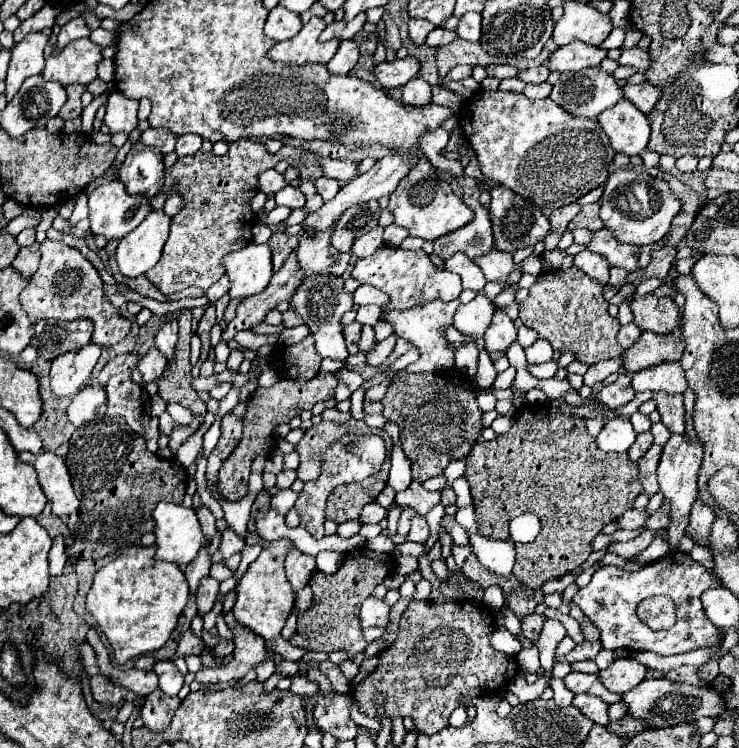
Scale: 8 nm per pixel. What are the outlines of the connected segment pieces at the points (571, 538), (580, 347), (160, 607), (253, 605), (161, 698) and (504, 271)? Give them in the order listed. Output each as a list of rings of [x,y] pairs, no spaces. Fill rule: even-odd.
[[[523,404],[515,412],[515,422],[507,434],[501,434],[491,442],[479,440],[467,458],[463,478],[471,486],[477,526],[485,538],[509,540],[509,522],[517,514],[533,512],[539,516],[539,536],[529,544],[515,544],[517,560],[513,576],[527,584],[527,588],[541,588],[545,580],[559,578],[577,570],[589,558],[591,540],[599,534],[599,530],[629,510],[631,502],[641,492],[641,484],[637,480],[637,464],[631,462],[627,454],[599,450],[595,438],[589,436],[585,428],[585,418],[551,414],[543,404]],[[503,490],[509,494],[511,506],[503,506]]]
[[[571,266],[569,270],[551,270],[537,276],[527,300],[519,302],[519,318],[527,328],[533,328],[539,338],[547,340],[555,352],[573,352],[577,360],[593,366],[601,360],[619,358],[623,348],[617,342],[619,320],[607,312],[603,286],[587,278],[585,272]]]
[[[131,546],[111,564],[103,566],[93,580],[93,586],[87,594],[87,612],[95,618],[101,632],[107,636],[113,654],[117,654],[117,664],[125,664],[131,658],[151,654],[159,650],[171,636],[177,626],[177,618],[187,604],[189,586],[185,574],[179,570],[177,564],[167,560],[155,560],[155,546]]]
[[[279,538],[269,542],[269,546],[265,546],[263,552],[259,554],[259,558],[249,564],[247,572],[237,582],[235,588],[237,594],[233,606],[235,620],[265,640],[273,640],[281,634],[295,604],[295,592],[291,590],[291,584],[285,576],[285,558],[291,548],[293,548],[293,540],[289,538]]]
[[[155,690],[143,700],[141,720],[151,732],[163,732],[169,728],[171,718],[175,716],[179,704],[181,704],[179,696],[167,696],[165,692]]]
[[[493,248],[489,254],[477,258],[475,264],[479,264],[479,268],[483,270],[487,280],[503,284],[503,290],[513,288],[513,284],[509,282],[509,276],[515,268],[515,262],[513,262],[511,254],[505,254],[505,252],[499,252],[499,250]]]

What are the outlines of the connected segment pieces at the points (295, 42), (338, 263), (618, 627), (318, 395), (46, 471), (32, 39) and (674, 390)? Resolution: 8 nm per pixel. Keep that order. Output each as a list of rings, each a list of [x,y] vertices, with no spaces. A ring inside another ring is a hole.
[[[311,18],[297,36],[293,36],[287,42],[275,44],[267,56],[273,62],[281,64],[329,64],[329,60],[335,56],[339,48],[339,40],[329,40],[325,44],[319,44],[317,38],[325,30],[325,22],[321,18]]]
[[[333,228],[323,232],[323,236],[321,234],[319,236],[303,234],[299,238],[297,256],[299,256],[299,268],[305,278],[317,276],[317,274],[341,276],[347,270],[351,254],[341,254],[329,244],[331,232],[333,232]]]
[[[669,552],[667,556],[659,558],[659,562],[651,562],[649,566],[643,566],[637,572],[627,572],[614,565],[599,568],[593,574],[591,582],[573,596],[573,602],[601,630],[601,646],[607,650],[625,648],[635,652],[647,648],[657,654],[681,654],[703,646],[715,646],[721,642],[717,628],[707,620],[699,600],[699,596],[705,590],[717,586],[719,582],[689,554]],[[653,594],[667,594],[677,606],[677,622],[667,632],[653,632],[635,614],[637,604]]]
[[[327,372],[327,374],[319,374],[311,380],[305,380],[303,384],[299,384],[297,380],[281,378],[271,388],[257,387],[249,402],[247,402],[247,414],[245,414],[245,420],[243,420],[243,436],[239,440],[239,446],[231,452],[231,456],[223,462],[223,468],[219,470],[217,490],[223,494],[225,500],[235,502],[235,500],[241,500],[247,494],[249,468],[251,468],[251,464],[257,456],[267,456],[267,454],[273,452],[275,428],[279,424],[287,424],[301,410],[311,410],[317,402],[325,402],[325,400],[333,398],[337,382],[339,380],[335,378],[335,374]]]
[[[21,452],[19,458],[37,470],[39,484],[47,500],[53,504],[53,514],[67,518],[79,508],[79,498],[73,492],[69,470],[61,456],[55,456],[53,452]]]
[[[33,32],[33,34],[27,34],[23,42],[13,46],[13,56],[11,56],[11,64],[9,64],[7,80],[5,80],[7,82],[7,88],[5,88],[7,102],[15,96],[15,92],[21,88],[25,78],[43,72],[45,44],[47,44],[47,34]]]
[[[679,362],[659,364],[655,368],[647,368],[643,372],[633,374],[635,392],[667,392],[667,394],[683,394],[687,390],[687,380]]]

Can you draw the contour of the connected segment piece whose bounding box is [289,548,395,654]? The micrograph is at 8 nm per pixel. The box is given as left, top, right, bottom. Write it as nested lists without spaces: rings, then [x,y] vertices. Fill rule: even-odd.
[[[357,548],[345,554],[343,564],[335,574],[323,574],[317,570],[309,580],[309,586],[313,590],[313,604],[305,614],[297,618],[297,630],[289,642],[293,646],[317,652],[363,652],[367,648],[367,642],[363,640],[363,630],[359,626],[359,604],[363,604],[363,600],[371,596],[373,588],[381,584],[383,578],[393,572],[393,568],[395,560],[391,554],[379,554],[369,548]]]

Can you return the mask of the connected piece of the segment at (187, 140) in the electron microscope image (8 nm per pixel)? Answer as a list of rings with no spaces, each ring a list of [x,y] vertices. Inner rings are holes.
[[[183,134],[183,136],[179,136],[177,138],[177,148],[175,148],[175,152],[177,152],[177,156],[181,158],[181,156],[191,156],[191,154],[195,154],[199,148],[201,148],[201,138],[197,136],[197,134]]]

